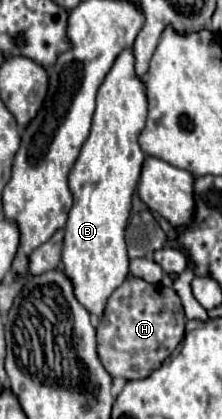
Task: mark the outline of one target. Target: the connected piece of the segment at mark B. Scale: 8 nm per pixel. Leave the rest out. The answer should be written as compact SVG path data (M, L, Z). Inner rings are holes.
M125 49L101 83L91 133L69 173L73 207L65 225L63 263L65 273L73 281L77 301L95 317L101 317L109 293L113 293L113 289L117 289L129 275L125 225L145 161L145 153L137 139L147 117L145 85L135 75L133 61L131 49Z

